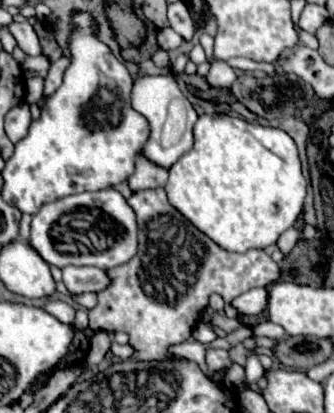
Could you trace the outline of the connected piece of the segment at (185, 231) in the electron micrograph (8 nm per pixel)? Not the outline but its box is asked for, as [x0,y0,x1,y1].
[89,188,281,360]

